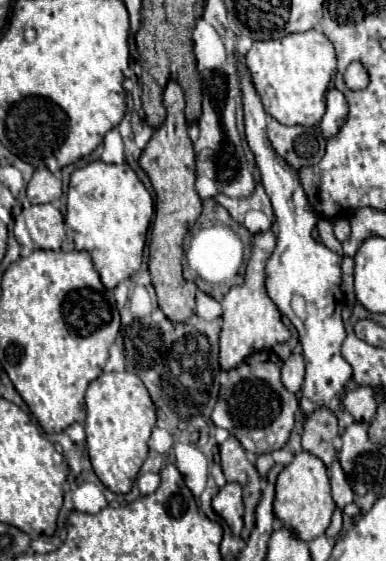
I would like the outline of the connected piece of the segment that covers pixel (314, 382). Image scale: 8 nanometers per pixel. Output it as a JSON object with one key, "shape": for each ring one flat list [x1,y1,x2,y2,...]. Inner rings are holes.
{"shape":[[248,75,240,77,240,91,242,91,242,107,244,107,244,123,246,123,246,141,256,157,256,167,260,169,262,185,272,201,274,215,280,229,276,249,266,263,266,273,268,273,266,289,270,299,280,309,280,313,286,315,298,331,298,339,300,339,302,355,306,363,306,379,300,391,300,411,306,419,308,415,312,415,312,411,320,407,328,407,334,411,340,405,340,395,344,385,352,377,352,367,346,363,346,359,340,353,340,345,346,337,341,317,346,300,340,288,340,279,342,279,340,255,332,253,326,245,312,239,312,227,318,223,318,215,316,211,312,211,312,207,308,207,308,197,300,187,298,171,288,167,288,163,284,163,284,159,280,159,280,155,276,155,276,151,268,143,266,111],[294,295,302,295,306,303,306,319,300,319,292,311,290,301]]}

